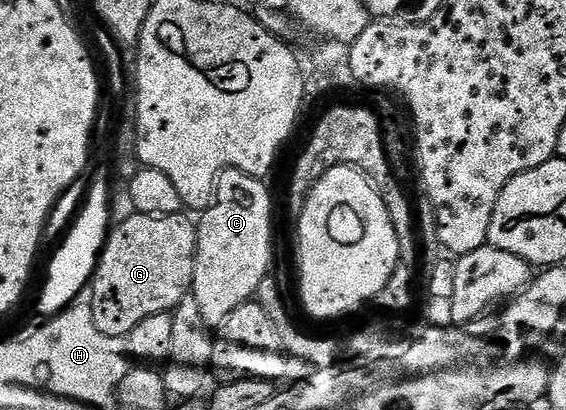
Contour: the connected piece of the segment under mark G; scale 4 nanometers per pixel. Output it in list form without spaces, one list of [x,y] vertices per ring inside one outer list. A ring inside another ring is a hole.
[[[186,213],[177,214],[140,214],[130,215],[119,227],[117,225],[108,233],[103,245],[102,254],[95,266],[94,277],[89,288],[93,292],[93,324],[97,324],[97,332],[105,332],[105,336],[126,338],[127,333],[141,320],[149,316],[166,314],[174,311],[182,298],[188,297],[193,280],[193,264],[195,263],[196,223],[186,218]]]

